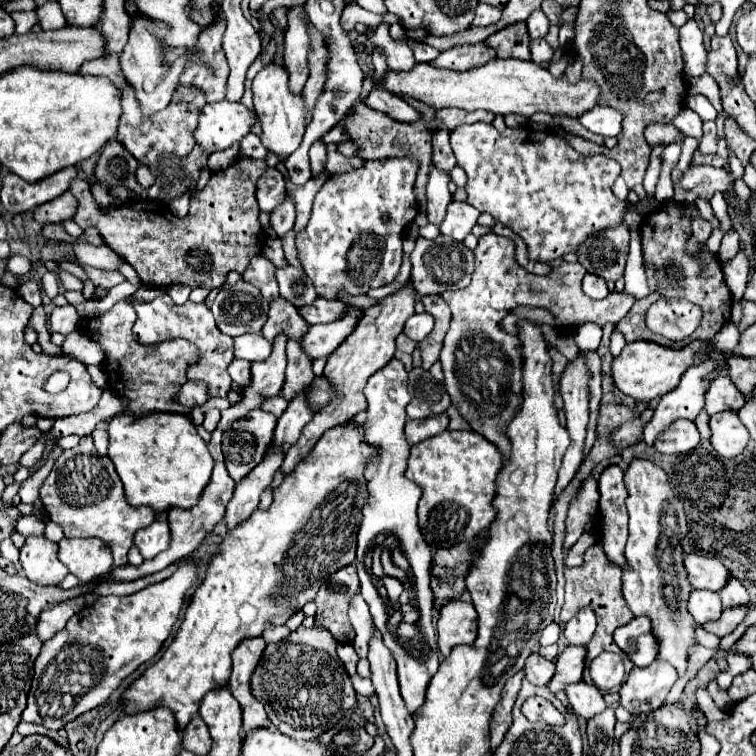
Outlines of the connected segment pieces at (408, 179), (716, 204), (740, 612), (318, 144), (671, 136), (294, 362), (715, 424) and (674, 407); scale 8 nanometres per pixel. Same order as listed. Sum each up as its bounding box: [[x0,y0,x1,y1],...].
[[295,156,419,300],[711,194,733,234],[703,608,749,638],[309,140,327,168],[645,124,683,148],[281,338,315,400],[709,410,749,458],[643,358,719,446]]

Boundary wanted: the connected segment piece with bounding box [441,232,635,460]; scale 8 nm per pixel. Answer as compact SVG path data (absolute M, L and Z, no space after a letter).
M493 232L479 238L473 254L475 270L471 284L463 290L449 290L441 294L453 312L451 328L441 350L441 366L445 374L445 388L453 400L453 406L475 432L483 434L499 448L503 460L509 460L511 440L507 436L507 426L523 404L523 356L519 338L507 336L507 332L501 330L503 318L517 306L537 306L549 310L555 316L557 326L565 330L577 328L585 322L595 322L603 328L609 322L617 324L621 318L625 318L635 302L635 296L611 292L603 300L587 298L581 287L587 271L581 268L579 262L563 262L553 266L551 276L529 274L515 260L515 242Z

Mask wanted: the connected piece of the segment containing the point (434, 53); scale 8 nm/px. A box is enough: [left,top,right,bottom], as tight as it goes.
[413,42,439,62]

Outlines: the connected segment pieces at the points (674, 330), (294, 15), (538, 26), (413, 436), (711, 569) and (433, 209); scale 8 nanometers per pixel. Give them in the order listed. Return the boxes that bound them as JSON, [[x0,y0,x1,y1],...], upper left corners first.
[[647,298,701,342],[283,6,309,92],[527,10,549,38],[405,414,449,444],[685,554,731,592],[427,168,451,226]]

